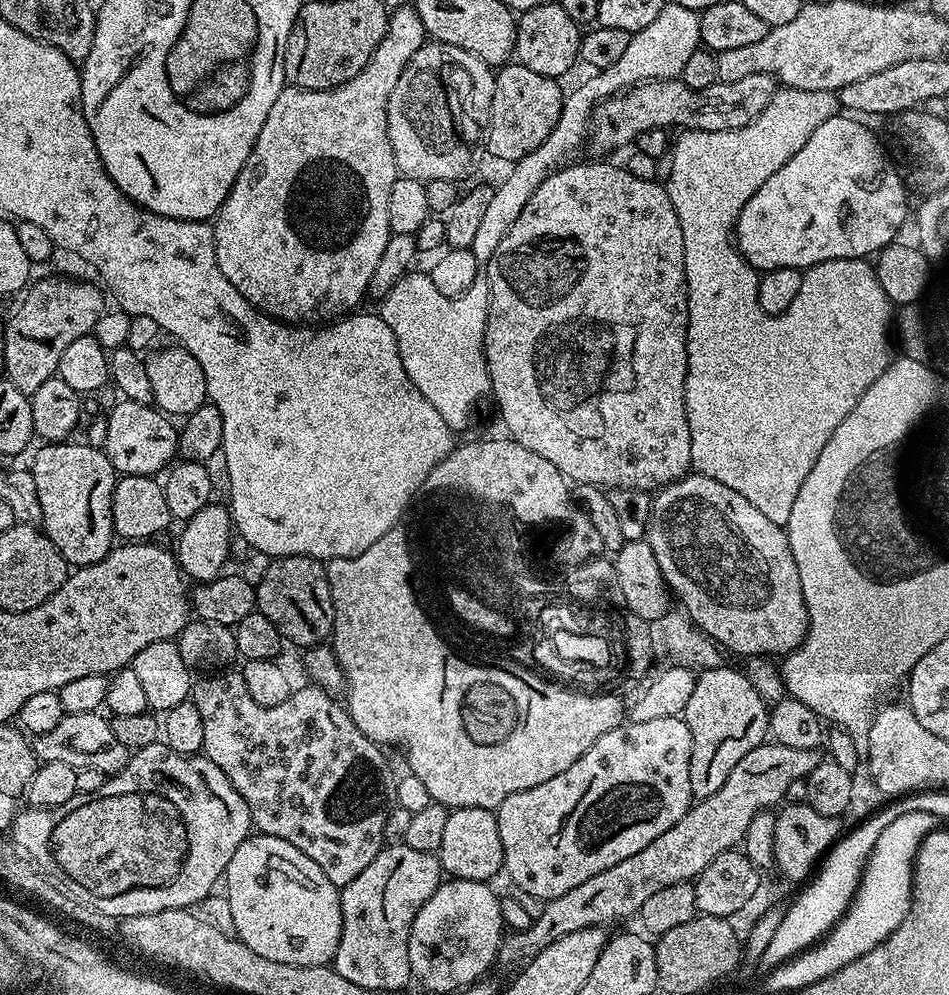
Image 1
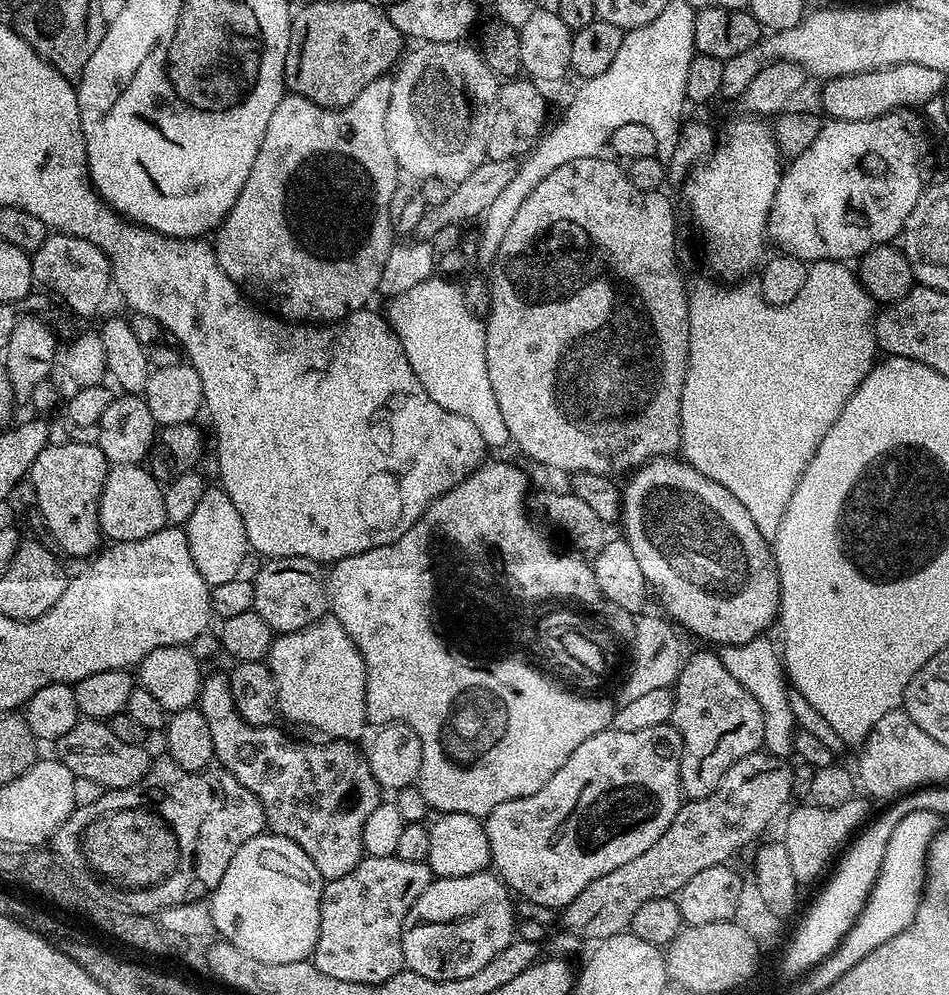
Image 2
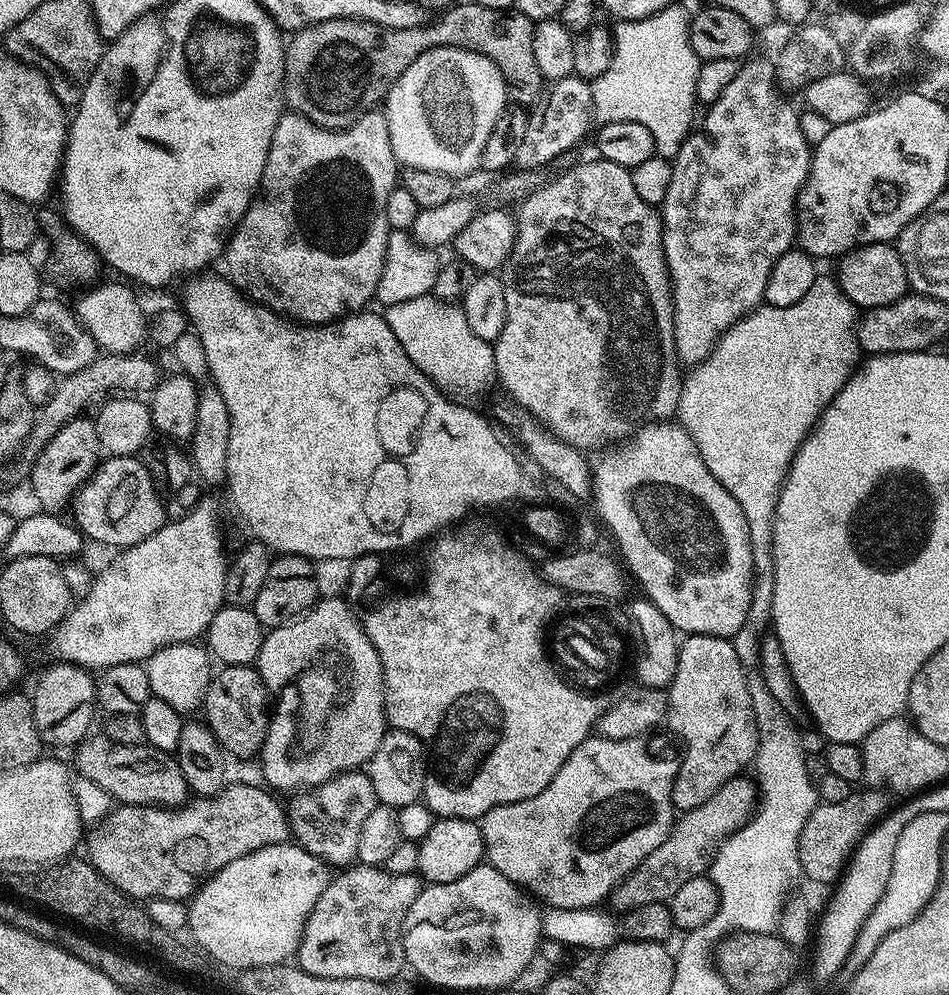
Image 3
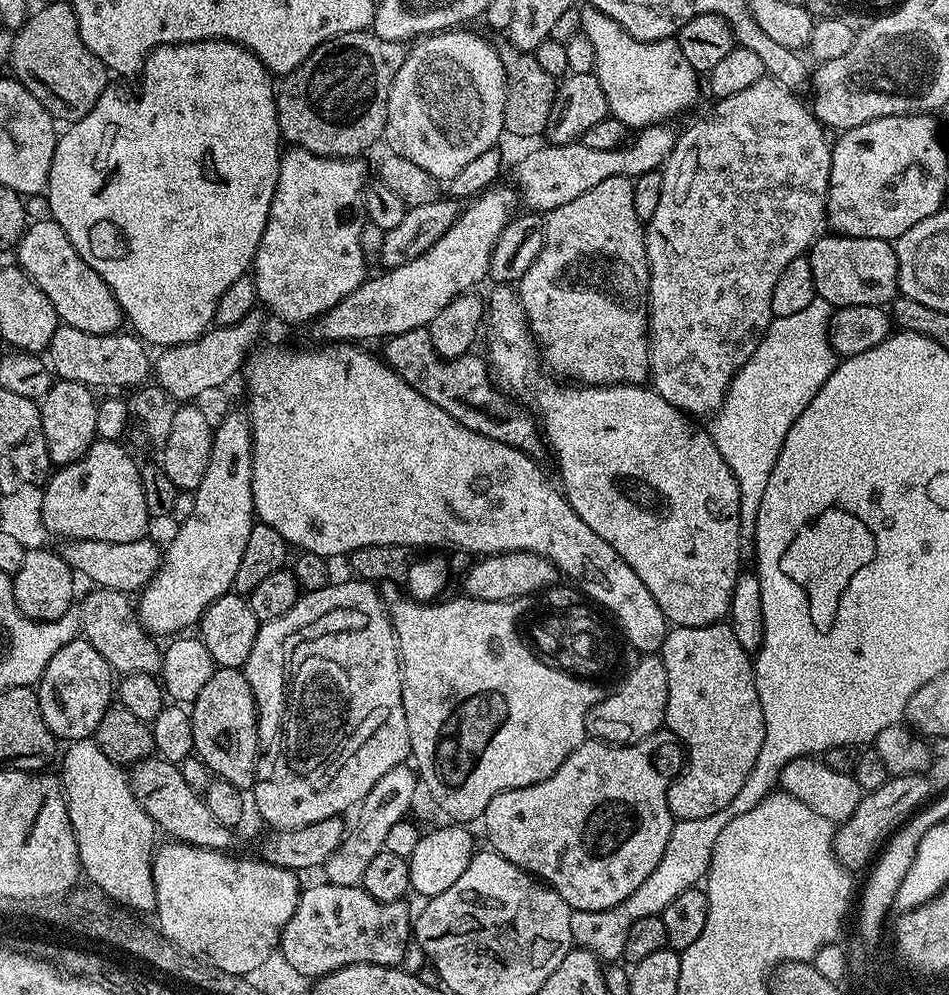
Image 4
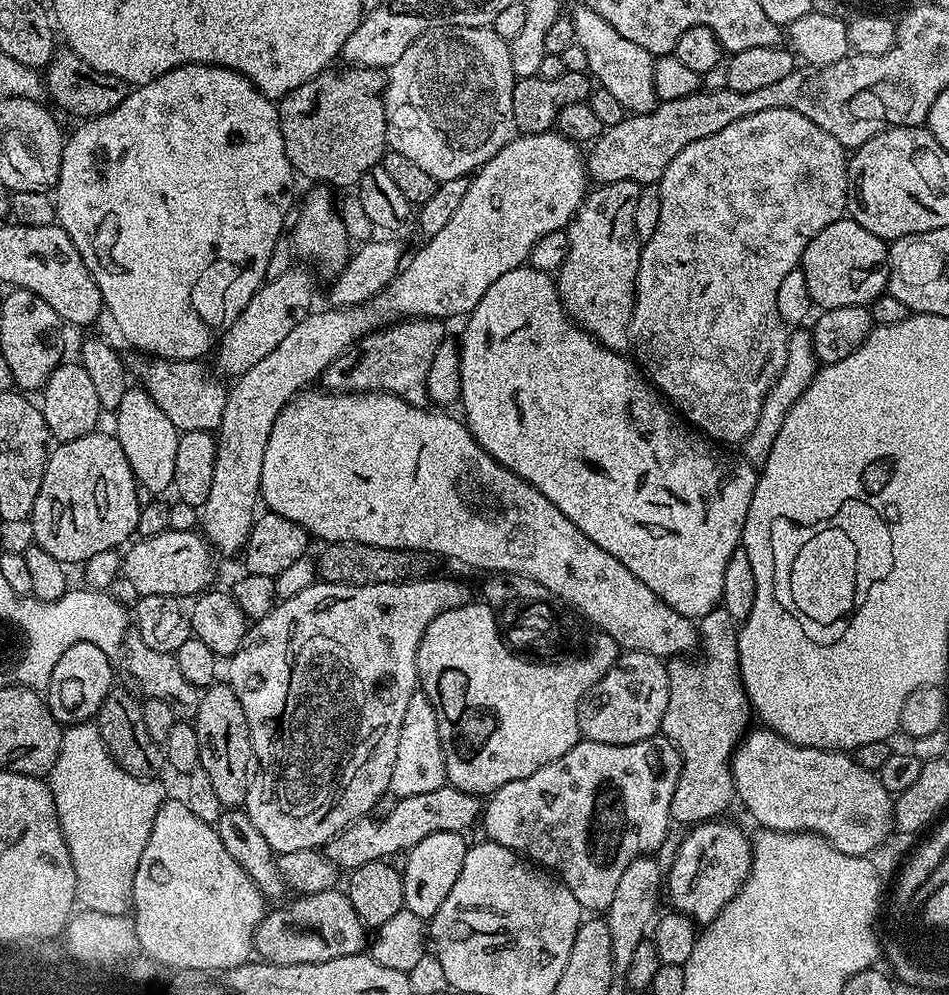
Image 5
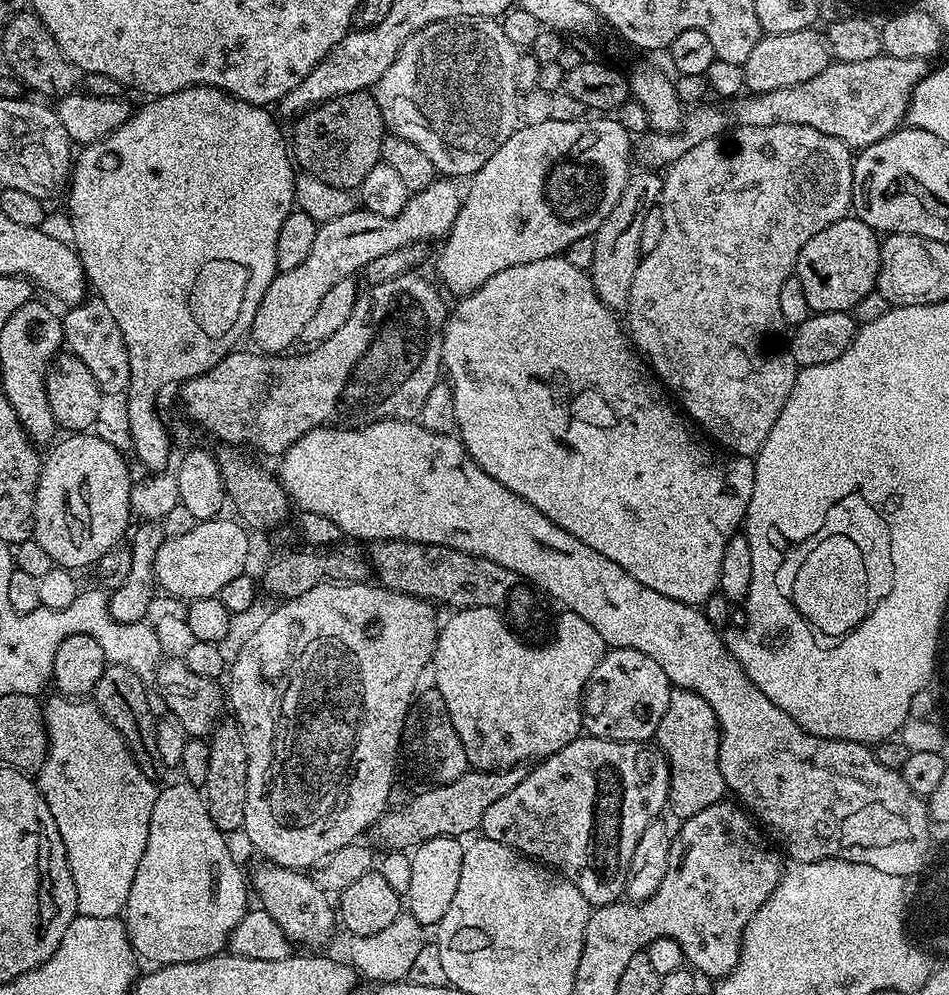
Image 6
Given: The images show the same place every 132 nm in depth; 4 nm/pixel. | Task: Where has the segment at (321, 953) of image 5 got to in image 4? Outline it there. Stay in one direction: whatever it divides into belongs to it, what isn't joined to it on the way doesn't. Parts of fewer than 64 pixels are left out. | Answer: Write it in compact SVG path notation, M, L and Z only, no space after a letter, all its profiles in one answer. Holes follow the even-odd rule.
M319 883L301 891L298 906L280 935L278 951L285 956L290 967L302 977L319 978L351 964L380 964L383 968L403 965L414 934L414 912L407 908L404 900L378 902L378 898L366 894L363 886Z

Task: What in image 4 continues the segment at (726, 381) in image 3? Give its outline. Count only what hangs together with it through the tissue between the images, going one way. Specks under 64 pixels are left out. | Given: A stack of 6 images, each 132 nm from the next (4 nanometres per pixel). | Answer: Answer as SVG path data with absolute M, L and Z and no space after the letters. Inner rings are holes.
M817 298L810 306L798 310L798 314L775 317L768 331L760 337L760 345L752 357L736 371L722 406L711 417L714 446L718 446L718 454L726 458L738 482L741 553L755 553L758 506L762 506L770 470L774 470L774 462L778 462L790 426L794 426L802 410L814 402L814 394L822 390L838 363L830 331L833 311L833 305Z

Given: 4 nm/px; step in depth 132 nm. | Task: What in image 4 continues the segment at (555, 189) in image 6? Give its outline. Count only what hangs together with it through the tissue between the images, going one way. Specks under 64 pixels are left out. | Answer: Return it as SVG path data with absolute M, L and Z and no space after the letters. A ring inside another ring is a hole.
M493 186L487 192L481 192L461 211L460 217L414 262L406 262L397 268L389 268L381 271L381 276L365 279L363 284L358 286L338 306L331 308L325 316L320 317L311 325L313 341L320 342L368 342L364 340L380 340L390 336L401 336L404 332L409 332L415 328L427 328L428 324L438 314L438 310L443 310L446 302L458 298L463 292L473 291L477 287L476 283L480 279L488 276L488 267L494 246L502 234L502 230L514 218L514 213L518 208L518 194L513 187L500 188ZM247 411L228 412L221 418L220 424L218 420L212 433L210 462L206 462L202 482L194 491L194 514L190 514L190 518L175 529L177 532L173 534L168 549L163 549L159 571L138 596L138 619L149 633L157 637L168 638L191 629L188 627L191 624L193 627L215 600L233 591L232 583L238 574L238 565L242 562L242 553L246 550L246 541L254 523L252 427Z

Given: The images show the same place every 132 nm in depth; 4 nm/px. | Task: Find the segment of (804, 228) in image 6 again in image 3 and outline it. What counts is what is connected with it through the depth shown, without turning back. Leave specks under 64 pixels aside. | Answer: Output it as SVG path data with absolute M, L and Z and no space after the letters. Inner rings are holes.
M752 60L741 63L738 74L726 90L707 109L704 116L704 132L708 140L685 140L678 154L672 160L672 177L670 178L670 190L666 190L666 198L662 205L662 219L664 222L664 257L668 263L668 279L672 282L672 313L674 314L674 346L676 358L681 365L695 366L707 360L716 346L717 340L728 329L733 328L742 317L761 307L766 282L770 278L770 270L774 270L774 262L782 258L794 247L798 240L796 226L796 200L804 183L808 181L808 171L812 165L813 149L810 140L804 137L804 128L800 125L800 116L792 109L792 104L784 100L785 93L778 87L776 78L776 65L769 60Z

